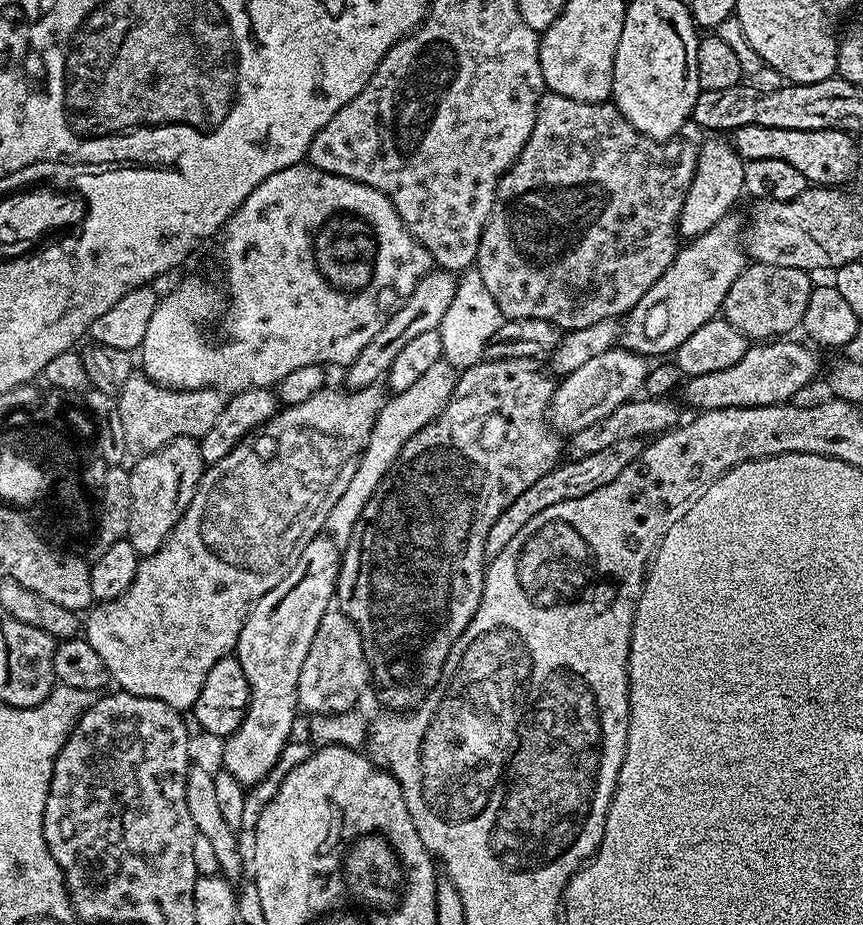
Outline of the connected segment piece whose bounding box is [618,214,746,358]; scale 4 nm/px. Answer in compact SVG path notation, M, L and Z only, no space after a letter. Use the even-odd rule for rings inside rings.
M729 214L706 234L687 241L684 247L688 248L681 247L677 251L662 278L658 278L658 282L654 282L654 286L650 286L650 290L646 290L646 294L642 294L640 301L623 317L618 337L619 347L645 358L664 358L675 353L676 348L682 346L682 342L686 342L686 338L690 338L694 330L698 330L698 326L702 326L707 320L717 319L730 286L734 286L734 278L738 278L738 274L742 274L746 267L746 253L740 245L741 240L742 220L735 214Z

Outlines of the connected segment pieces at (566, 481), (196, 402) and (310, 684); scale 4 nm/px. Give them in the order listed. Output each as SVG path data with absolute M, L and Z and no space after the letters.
M639 439L614 442L614 446L606 446L606 450L598 450L598 454L590 454L581 460L569 459L567 462L557 464L546 474L542 474L542 478L538 478L534 486L522 490L522 494L518 494L518 498L514 498L514 502L510 502L510 506L502 510L498 522L490 526L490 534L486 534L484 543L485 557L491 558L502 554L502 550L506 550L506 542L514 538L514 534L518 534L518 530L522 530L522 526L526 526L526 522L530 522L530 518L535 518L542 510L548 509L549 506L558 506L558 502L570 502L574 498L582 498L614 482L614 478L618 478L618 474L622 474L622 470L630 466L630 462L634 462L641 451L642 444Z
M133 374L130 378L126 378L126 386L122 386L122 390L115 398L118 414L122 417L122 431L126 433L126 446L129 453L143 454L166 446L166 442L174 442L174 438L204 436L206 430L210 430L210 426L214 426L214 422L218 422L218 418L222 415L226 396L219 388L195 388L194 390L167 388L154 383L148 376Z
M328 611L322 622L318 622L314 642L310 642L310 654L306 654L302 674L298 674L299 707L308 714L351 712L369 684L368 659L364 656L364 639L358 626L345 612Z

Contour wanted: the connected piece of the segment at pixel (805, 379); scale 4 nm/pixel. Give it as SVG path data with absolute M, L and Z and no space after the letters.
M792 338L753 343L746 354L742 354L742 359L734 362L734 366L726 366L726 370L714 370L712 374L687 377L679 389L679 399L685 405L688 403L690 407L696 408L692 410L700 412L787 404L816 376L816 360L811 352L813 349L807 343L804 344L795 344Z

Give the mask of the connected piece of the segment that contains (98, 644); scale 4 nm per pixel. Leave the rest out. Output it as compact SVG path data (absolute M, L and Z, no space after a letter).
M325 386L310 398L306 398L306 402L281 407L276 415L259 429L258 434L240 441L240 445L230 450L226 458L207 465L198 482L198 490L194 490L194 498L190 498L190 506L186 514L172 528L171 534L164 539L164 543L155 552L141 559L138 570L134 574L134 582L130 582L128 589L116 600L97 603L87 613L88 620L86 616L82 624L83 639L88 640L90 646L94 646L95 652L98 653L98 658L106 662L106 670L117 689L135 696L158 698L177 710L191 709L202 690L202 682L206 682L206 674L210 666L214 666L214 662L218 662L235 649L242 626L248 615L252 613L254 605L262 598L262 594L274 590L274 586L278 586L278 582L282 582L282 578L290 574L290 566L298 562L298 554L302 554L304 545L309 544L315 536L325 531L330 510L334 510L334 505L337 504L338 498L342 498L350 478L354 478L354 470L358 470L360 455L364 453L364 448L368 445L368 439L374 430L376 415L386 399L385 393L380 393L379 387L376 386L355 390L341 388Z

